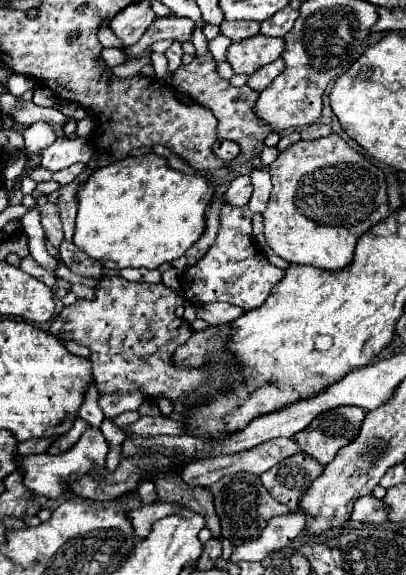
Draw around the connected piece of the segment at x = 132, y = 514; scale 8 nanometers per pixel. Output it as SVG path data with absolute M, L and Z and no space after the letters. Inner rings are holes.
M157 501L153 505L145 505L145 507L139 507L139 509L133 509L127 513L127 519L135 531L137 537L147 537L153 523L167 517L169 513L177 513L181 507L179 505L173 505L173 503L163 503L163 501Z

